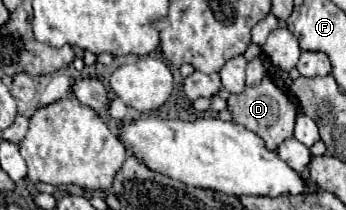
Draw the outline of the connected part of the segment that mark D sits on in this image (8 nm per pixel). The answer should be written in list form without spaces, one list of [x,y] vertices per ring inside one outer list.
[[[264,79],[262,83],[254,87],[246,87],[240,95],[228,97],[228,111],[232,113],[232,121],[244,125],[248,131],[262,137],[266,149],[276,151],[278,145],[292,137],[294,133],[294,119],[296,119],[296,105],[280,91],[276,89],[270,79]]]

